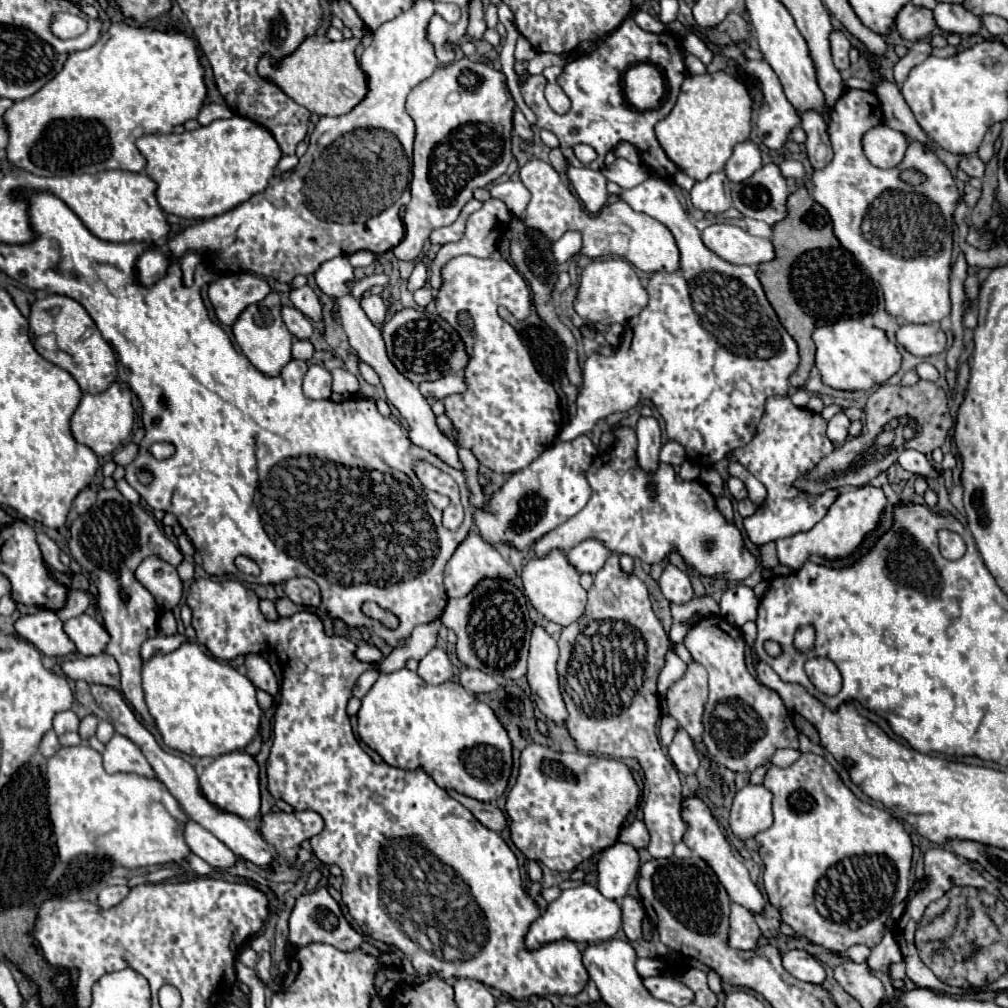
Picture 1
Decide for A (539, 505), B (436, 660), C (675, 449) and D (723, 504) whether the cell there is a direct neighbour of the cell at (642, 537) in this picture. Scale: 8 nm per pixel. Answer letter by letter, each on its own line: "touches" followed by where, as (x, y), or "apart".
A: touches (579, 510)
B: apart
C: touches (668, 464)
D: touches (721, 512)

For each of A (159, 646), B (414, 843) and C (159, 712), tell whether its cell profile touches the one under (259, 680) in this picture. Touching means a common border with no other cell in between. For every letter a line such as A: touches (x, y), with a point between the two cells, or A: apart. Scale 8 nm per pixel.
A: apart
B: touches (255, 653)
C: touches (249, 680)

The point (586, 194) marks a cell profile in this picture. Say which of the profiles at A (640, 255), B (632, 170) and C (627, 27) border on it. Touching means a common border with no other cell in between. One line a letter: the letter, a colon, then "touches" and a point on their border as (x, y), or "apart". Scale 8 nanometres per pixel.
A: touches (581, 201)
B: touches (603, 175)
C: touches (576, 166)

